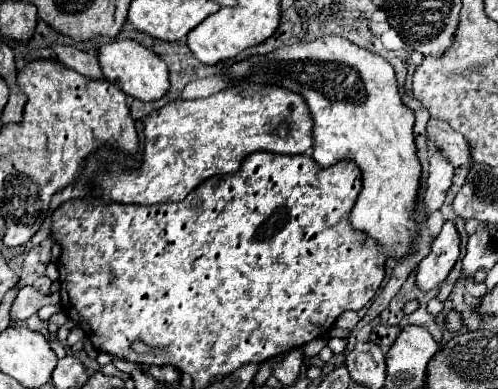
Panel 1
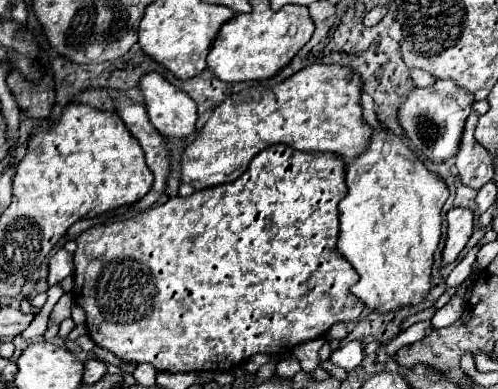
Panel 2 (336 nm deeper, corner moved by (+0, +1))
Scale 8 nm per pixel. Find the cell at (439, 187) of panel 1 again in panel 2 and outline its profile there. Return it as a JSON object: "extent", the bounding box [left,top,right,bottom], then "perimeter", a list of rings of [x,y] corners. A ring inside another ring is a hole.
{"extent":[399,79,473,163],"perimeter":[[[437,79],[425,89],[415,89],[399,107],[399,125],[403,127],[407,139],[413,147],[421,149],[431,161],[443,163],[449,157],[455,157],[461,141],[465,121],[473,105],[473,95],[461,89],[451,79]]]}

